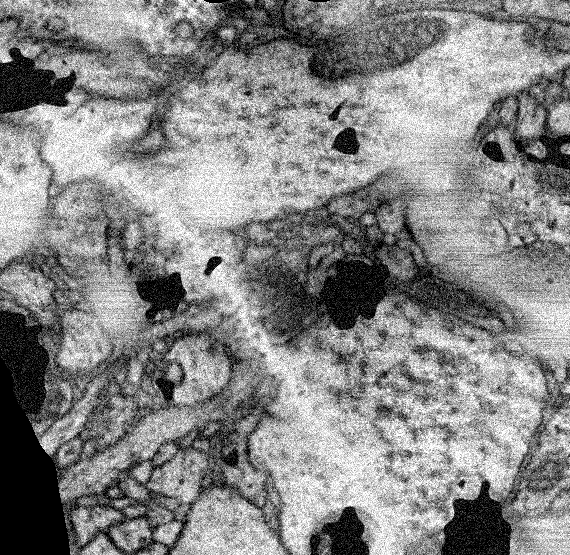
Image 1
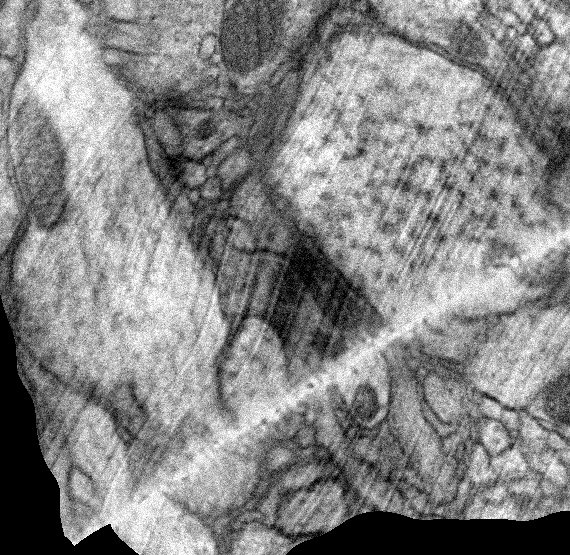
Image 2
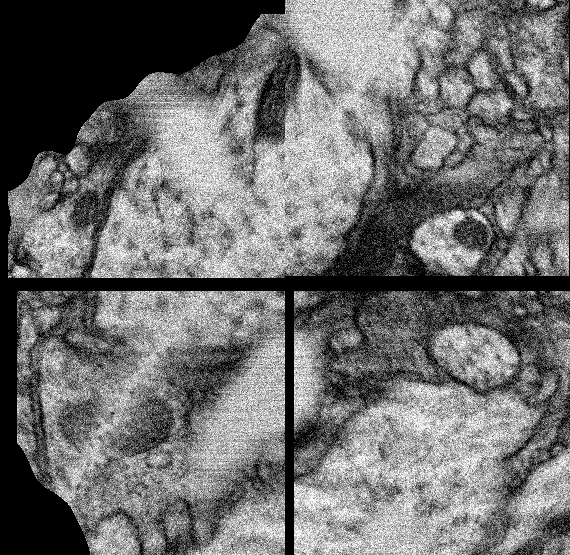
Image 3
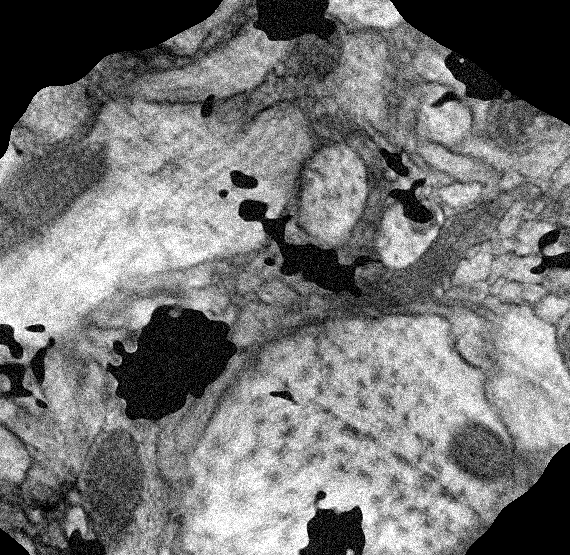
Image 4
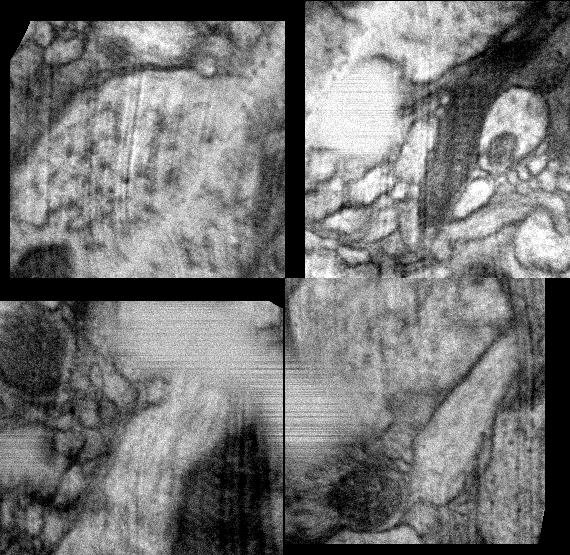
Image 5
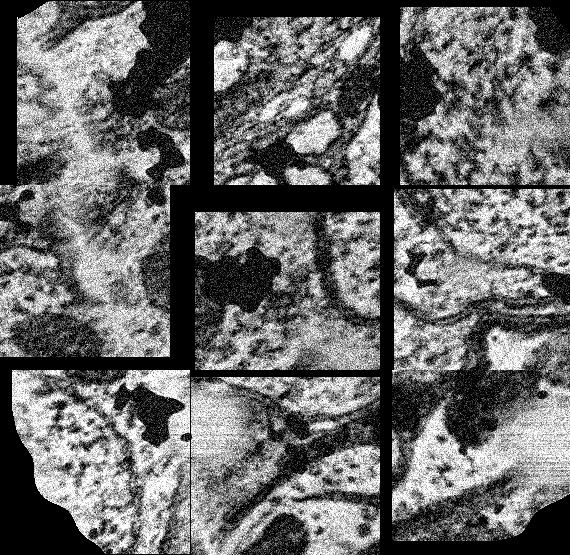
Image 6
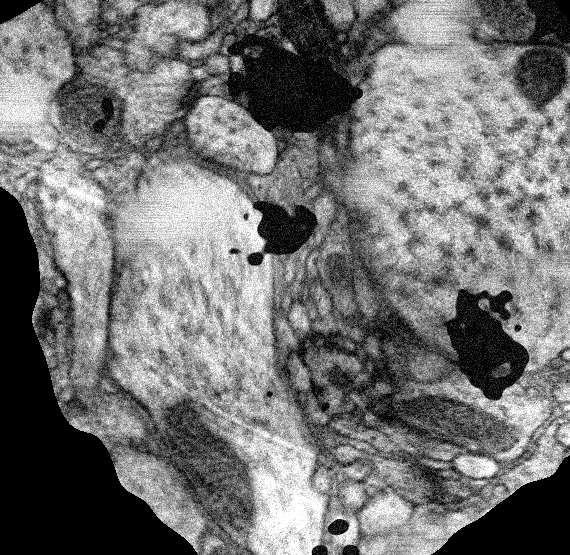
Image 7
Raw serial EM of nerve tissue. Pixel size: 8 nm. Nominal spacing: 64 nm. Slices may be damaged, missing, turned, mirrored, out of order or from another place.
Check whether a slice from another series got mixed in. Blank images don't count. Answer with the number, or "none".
6

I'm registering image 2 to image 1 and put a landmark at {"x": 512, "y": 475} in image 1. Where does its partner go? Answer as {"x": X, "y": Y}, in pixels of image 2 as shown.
{"x": 458, "y": 67}

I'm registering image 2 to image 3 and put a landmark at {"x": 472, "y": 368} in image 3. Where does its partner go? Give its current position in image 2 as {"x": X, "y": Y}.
{"x": 243, "y": 358}

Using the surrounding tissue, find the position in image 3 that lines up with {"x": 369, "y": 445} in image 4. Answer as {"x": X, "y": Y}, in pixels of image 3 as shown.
{"x": 217, "y": 227}

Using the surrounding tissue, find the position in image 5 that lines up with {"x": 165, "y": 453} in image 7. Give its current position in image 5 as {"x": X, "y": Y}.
{"x": 242, "y": 537}

